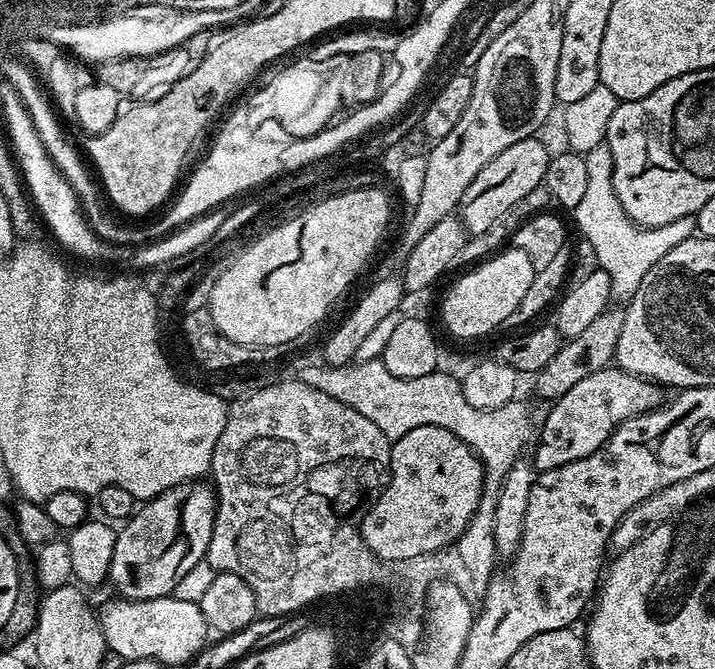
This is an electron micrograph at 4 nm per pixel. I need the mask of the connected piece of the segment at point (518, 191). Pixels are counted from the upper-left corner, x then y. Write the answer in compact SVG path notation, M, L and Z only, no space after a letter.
M527 136L522 142L514 142L514 146L506 146L498 158L490 158L482 170L478 170L478 178L466 186L466 194L460 199L458 219L469 233L480 236L499 225L507 212L515 204L522 202L530 190L541 187L544 183L546 166L550 149L536 136Z

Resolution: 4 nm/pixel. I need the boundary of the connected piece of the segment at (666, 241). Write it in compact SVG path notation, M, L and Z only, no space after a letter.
M607 143L594 146L583 153L586 162L586 191L582 194L582 202L574 209L576 228L579 235L590 246L594 246L594 254L598 268L605 271L610 278L612 296L620 302L627 301L638 290L642 282L644 268L656 265L658 258L666 258L678 242L692 239L696 232L696 221L693 217L678 218L674 222L666 222L666 226L644 228L636 224L622 210L622 202L618 202L618 194L614 194L612 181L612 155Z

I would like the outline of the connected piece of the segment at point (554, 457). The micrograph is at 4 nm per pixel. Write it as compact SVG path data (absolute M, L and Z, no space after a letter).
M609 366L590 374L590 378L582 378L578 386L566 390L562 398L558 398L545 414L538 428L534 441L536 460L534 467L537 473L549 472L558 466L566 466L570 462L578 462L578 458L586 458L594 454L612 437L612 431L631 416L641 416L643 412L653 412L665 403L665 389L654 380L645 376L635 376L623 372L618 367Z

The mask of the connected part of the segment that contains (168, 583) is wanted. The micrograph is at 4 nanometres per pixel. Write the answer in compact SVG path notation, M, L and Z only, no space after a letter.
M199 479L179 484L145 499L117 531L108 580L123 599L149 600L172 595L182 577L207 557L216 517L216 493L204 483Z

